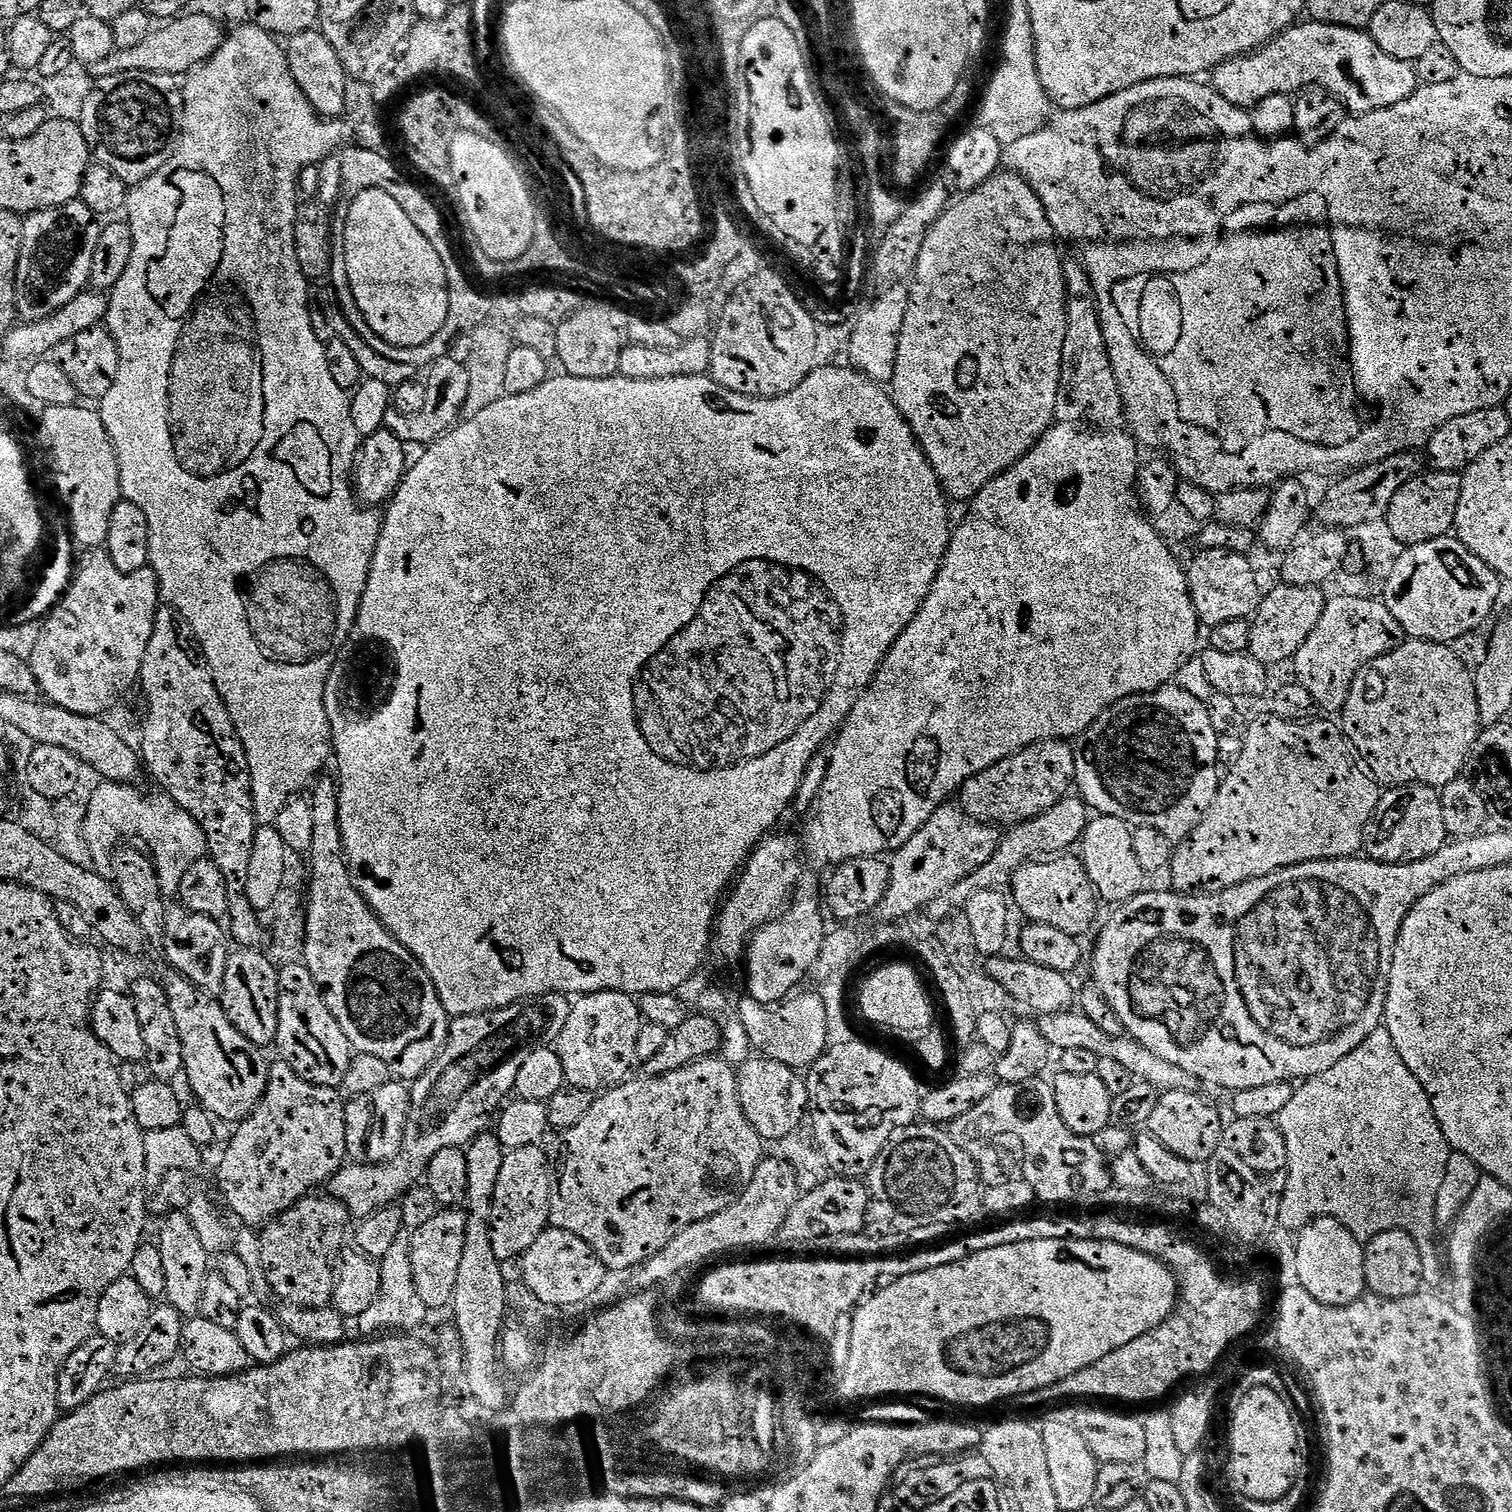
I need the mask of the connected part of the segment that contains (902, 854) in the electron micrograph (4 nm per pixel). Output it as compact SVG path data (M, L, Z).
M945 802L914 834L914 838L905 840L890 856L891 878L884 898L887 903L883 906L884 922L894 916L905 913L914 915L925 911L929 906L936 904L936 899L943 891L949 890L955 883L961 882L968 875L974 874L984 863L989 862L996 848L1001 842L997 829L990 824L981 824L980 821L969 819L963 807L955 808L952 802Z

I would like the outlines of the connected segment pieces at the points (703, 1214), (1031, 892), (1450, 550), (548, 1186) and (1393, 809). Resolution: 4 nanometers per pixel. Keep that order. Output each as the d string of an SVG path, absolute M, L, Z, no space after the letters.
M709 1058L696 1061L692 1065L666 1074L664 1077L636 1079L632 1078L623 1084L616 1085L610 1095L597 1095L592 1101L586 1118L582 1118L582 1122L578 1122L573 1128L567 1129L568 1153L564 1156L562 1176L559 1175L558 1178L558 1204L559 1207L560 1204L564 1207L562 1227L567 1231L572 1231L578 1238L582 1238L582 1241L588 1243L606 1267L612 1268L613 1271L626 1271L628 1268L638 1267L652 1256L658 1255L680 1231L686 1230L692 1223L708 1219L730 1207L744 1188L750 1185L760 1161L766 1156L765 1141L761 1140L744 1113L744 1107L740 1101L740 1081L737 1069L723 1059Z
M1065 858L1049 865L1032 865L1024 869L1013 882L1011 895L1015 907L1017 904L1025 916L1025 921L1054 926L1077 938L1083 937L1083 932L1090 931L1096 920L1096 888L1090 882L1083 863L1076 858Z
M1451 535L1440 536L1430 542L1408 546L1402 558L1390 575L1390 580L1382 597L1384 605L1394 614L1400 627L1413 640L1429 640L1435 644L1451 645L1464 634L1482 626L1487 616L1494 610L1495 600L1501 592L1501 577L1484 565L1466 545Z
M540 1144L522 1147L507 1155L495 1186L493 1209L497 1219L493 1221L492 1251L500 1262L515 1256L521 1257L550 1224L550 1210L554 1208L556 1180L550 1166L550 1158Z
M1427 784L1396 786L1388 792L1385 791L1380 797L1380 803L1376 805L1374 819L1366 832L1366 856L1367 859L1377 860L1380 864L1415 864L1427 856L1435 856L1445 847L1448 839L1446 822L1442 816L1440 792L1435 788L1429 788Z

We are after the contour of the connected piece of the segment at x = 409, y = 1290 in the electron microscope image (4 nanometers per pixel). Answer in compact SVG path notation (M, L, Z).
M401 1236L396 1240L389 1254L381 1261L379 1270L380 1295L377 1304L366 1309L359 1316L361 1339L375 1339L397 1332L416 1332L423 1329L429 1323L427 1304L429 1301L419 1286L416 1269L414 1270L411 1262L408 1261L407 1237Z

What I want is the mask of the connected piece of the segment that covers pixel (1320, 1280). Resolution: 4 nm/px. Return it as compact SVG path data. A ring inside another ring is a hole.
M1322 1216L1305 1227L1303 1243L1300 1246L1301 1280L1314 1298L1320 1304L1331 1308L1344 1308L1361 1299L1368 1288L1365 1245L1361 1243L1350 1229L1332 1220L1329 1216Z

